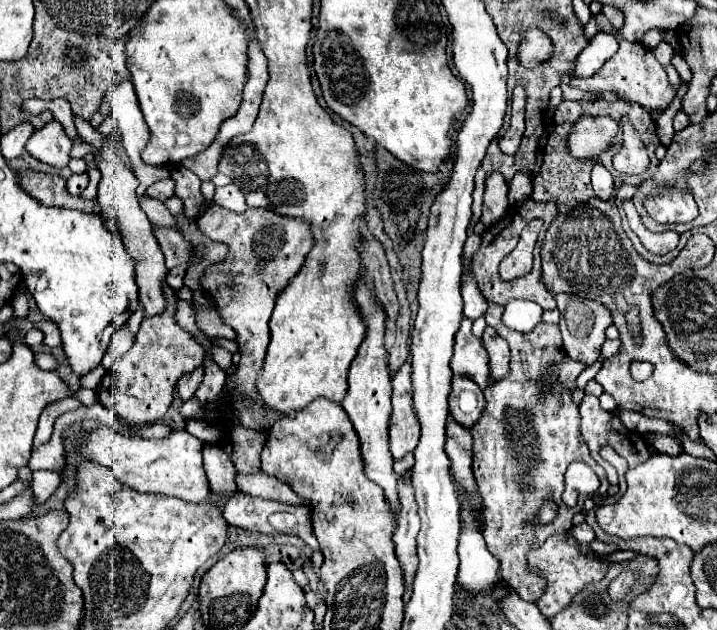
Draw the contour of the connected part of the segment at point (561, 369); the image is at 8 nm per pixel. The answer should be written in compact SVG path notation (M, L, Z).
M568 357L556 365L556 373L558 373L558 381L570 389L574 389L576 385L576 377L586 369L586 365L582 363L576 363L576 361L570 361Z

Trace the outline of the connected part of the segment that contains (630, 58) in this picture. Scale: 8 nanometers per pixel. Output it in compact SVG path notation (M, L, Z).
M620 39L618 53L602 65L600 73L592 75L590 79L572 79L570 85L584 91L610 91L622 99L638 103L646 111L660 111L668 107L670 101L676 97L676 89L670 85L666 71L656 61L654 53L648 47L644 49L642 43L630 43L626 39Z

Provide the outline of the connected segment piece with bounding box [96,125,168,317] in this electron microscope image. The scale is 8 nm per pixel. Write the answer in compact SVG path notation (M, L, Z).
M116 125L110 135L104 137L102 145L102 159L98 163L98 169L101 172L100 185L98 185L98 201L106 213L106 217L114 219L118 223L118 229L124 239L124 247L128 249L128 255L136 261L136 285L140 291L140 301L144 305L146 315L160 315L166 307L164 293L162 293L162 281L166 277L166 265L164 265L164 255L160 251L160 245L154 237L152 223L148 221L146 213L140 211L138 197L136 197L136 187L138 179L134 177L132 169L124 163L124 159L118 153L118 145L122 143L122 131Z

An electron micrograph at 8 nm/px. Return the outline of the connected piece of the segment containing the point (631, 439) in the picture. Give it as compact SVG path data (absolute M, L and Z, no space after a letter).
M584 395L582 403L580 403L580 415L582 415L582 425L580 425L580 429L582 429L582 437L584 437L584 441L586 441L588 449L590 449L590 457L592 457L598 465L602 465L602 467L606 469L608 481L610 481L612 485L618 483L616 469L614 469L608 461L604 461L602 457L598 457L598 451L600 451L600 447L602 447L604 443L612 445L612 447L616 449L616 453L622 455L622 457L628 461L630 467L636 467L636 465L644 463L644 461L650 457L650 447L646 445L646 441L644 441L638 433L628 431L628 429L622 425L622 421L620 421L620 417L618 417L616 413L604 411L604 409L600 407L600 403L598 403L598 397L594 397L594 395Z

